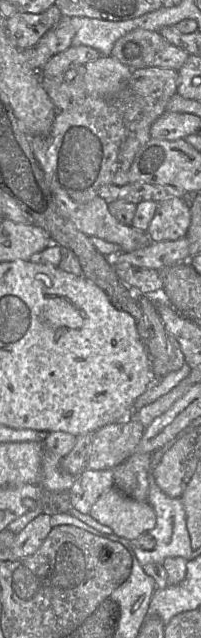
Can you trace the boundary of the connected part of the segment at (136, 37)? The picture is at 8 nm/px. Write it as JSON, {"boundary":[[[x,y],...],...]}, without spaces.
{"boundary":[[[135,29],[115,42],[111,56],[133,70],[151,67],[156,54],[168,44],[160,32]]]}

